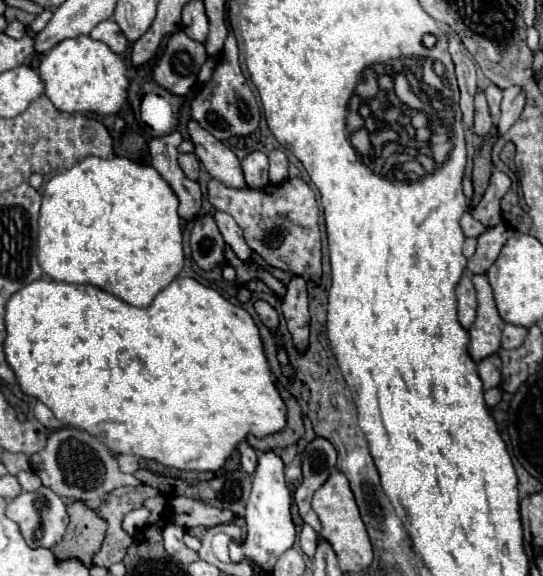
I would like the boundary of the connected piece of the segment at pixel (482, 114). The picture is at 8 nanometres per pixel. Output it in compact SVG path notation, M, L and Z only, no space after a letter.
M477 92L477 96L475 96L475 124L473 124L473 130L475 130L477 136L485 136L491 130L491 126L493 126L493 122L491 122L489 110L487 110L485 94Z

